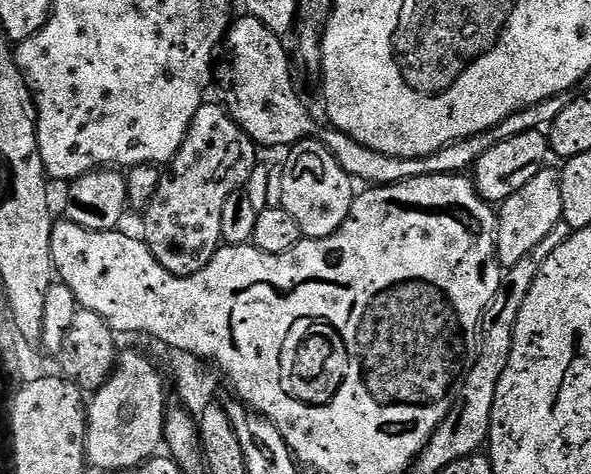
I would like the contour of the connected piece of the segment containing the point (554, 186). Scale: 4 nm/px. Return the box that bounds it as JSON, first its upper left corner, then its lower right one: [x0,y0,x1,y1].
[496,167,564,267]

